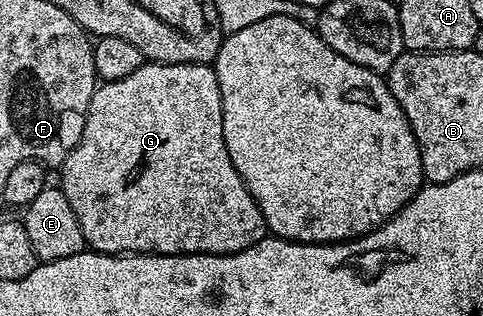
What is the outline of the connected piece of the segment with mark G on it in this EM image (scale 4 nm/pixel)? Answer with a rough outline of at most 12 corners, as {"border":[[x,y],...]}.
{"border":[[212,64],[98,84],[60,165],[85,244],[267,235]]}

